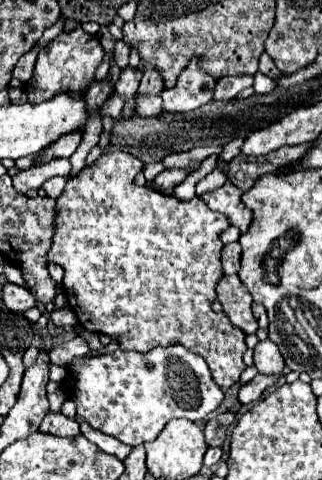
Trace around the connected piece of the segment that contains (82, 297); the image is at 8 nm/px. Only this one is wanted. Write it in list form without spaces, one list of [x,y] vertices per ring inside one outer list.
[[[128,151],[104,153],[86,167],[78,177],[68,179],[64,193],[56,199],[54,235],[48,259],[64,269],[62,289],[66,293],[70,309],[76,313],[78,323],[86,331],[106,333],[120,341],[124,351],[146,353],[158,345],[180,343],[192,353],[198,353],[208,363],[214,381],[228,389],[246,369],[242,355],[246,351],[244,333],[234,329],[224,313],[214,313],[212,303],[216,299],[216,283],[220,281],[220,233],[230,225],[220,213],[208,209],[208,205],[194,197],[180,201],[174,195],[158,193],[150,187],[134,185],[134,175],[144,167],[140,157]]]

